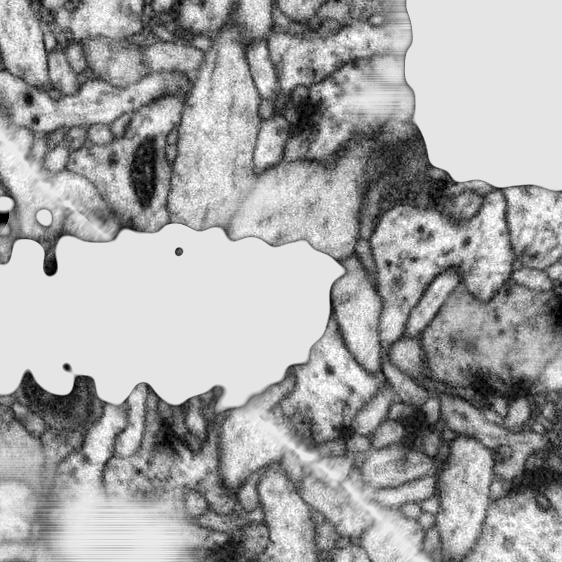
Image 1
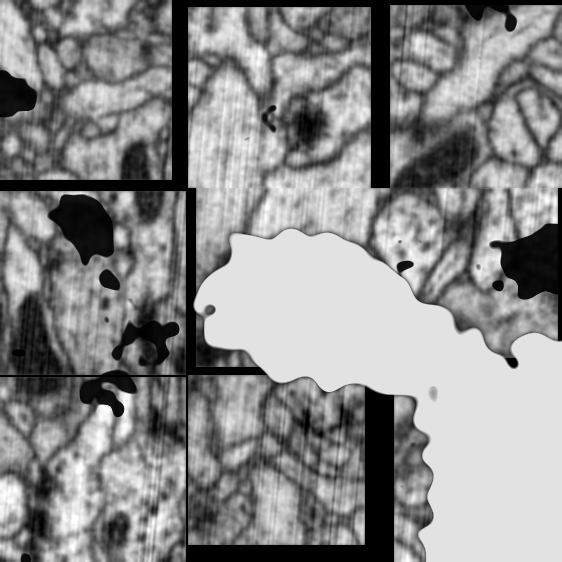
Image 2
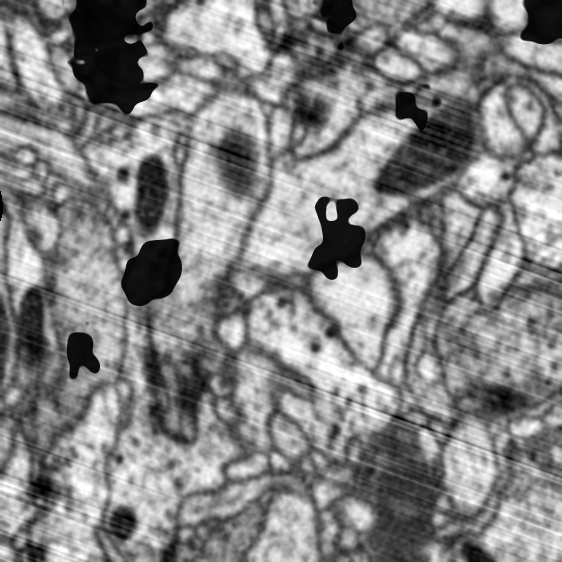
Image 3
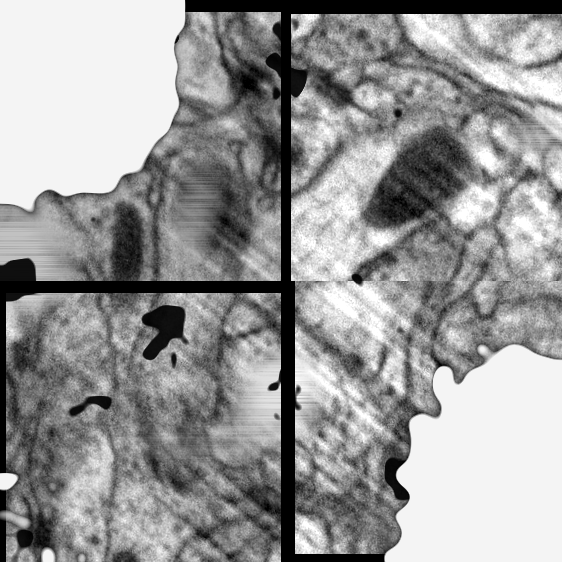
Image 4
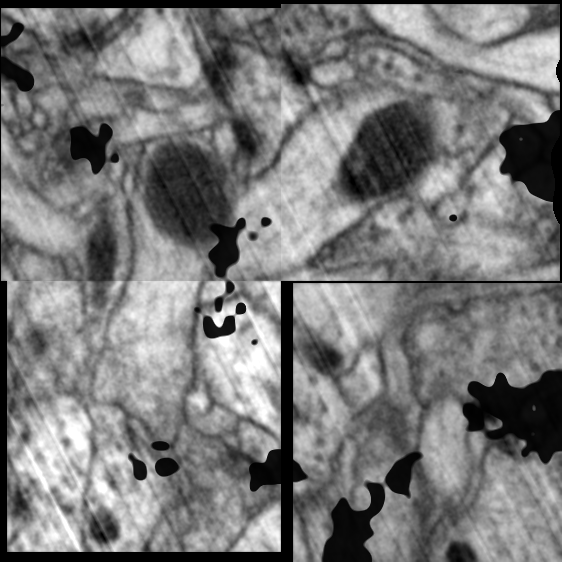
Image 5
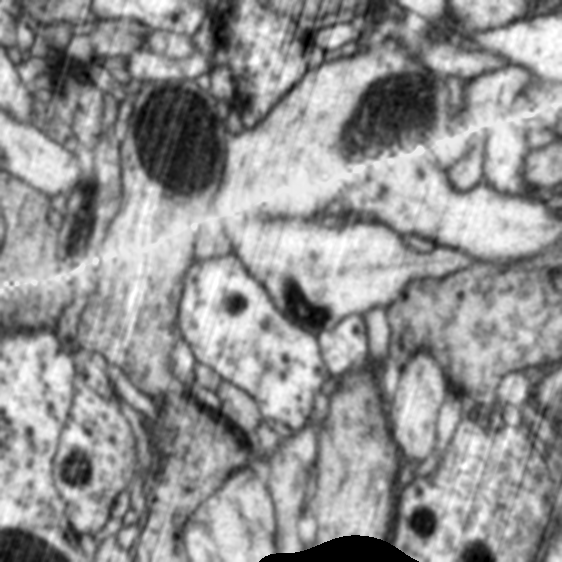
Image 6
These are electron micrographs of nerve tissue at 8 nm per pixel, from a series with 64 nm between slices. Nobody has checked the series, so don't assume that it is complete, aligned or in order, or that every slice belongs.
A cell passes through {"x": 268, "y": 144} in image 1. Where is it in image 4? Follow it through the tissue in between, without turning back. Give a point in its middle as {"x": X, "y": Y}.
{"x": 253, "y": 156}

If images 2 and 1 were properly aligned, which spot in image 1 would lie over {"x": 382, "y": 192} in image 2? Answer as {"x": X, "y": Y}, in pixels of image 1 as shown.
{"x": 380, "y": 203}

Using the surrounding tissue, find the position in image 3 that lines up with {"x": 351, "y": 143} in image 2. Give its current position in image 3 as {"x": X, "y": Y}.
{"x": 355, "y": 137}

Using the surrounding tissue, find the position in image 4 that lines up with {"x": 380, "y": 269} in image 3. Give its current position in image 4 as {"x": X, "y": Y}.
{"x": 374, "y": 282}

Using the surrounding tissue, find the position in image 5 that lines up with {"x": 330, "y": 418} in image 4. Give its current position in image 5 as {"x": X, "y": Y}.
{"x": 303, "y": 415}

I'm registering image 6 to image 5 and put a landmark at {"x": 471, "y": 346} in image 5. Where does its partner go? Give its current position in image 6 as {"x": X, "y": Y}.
{"x": 455, "y": 318}

